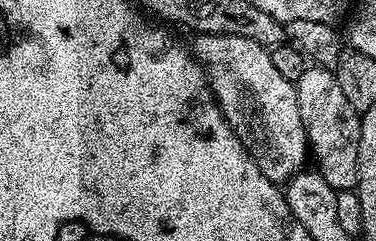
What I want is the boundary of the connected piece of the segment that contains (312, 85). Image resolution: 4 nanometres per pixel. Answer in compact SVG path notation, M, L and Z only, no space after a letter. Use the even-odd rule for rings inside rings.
M308 66L294 81L298 94L298 110L302 114L302 126L308 135L311 159L316 159L315 171L330 187L337 190L355 189L358 178L358 130L360 113L346 102L342 86L338 86L335 71L328 66Z

